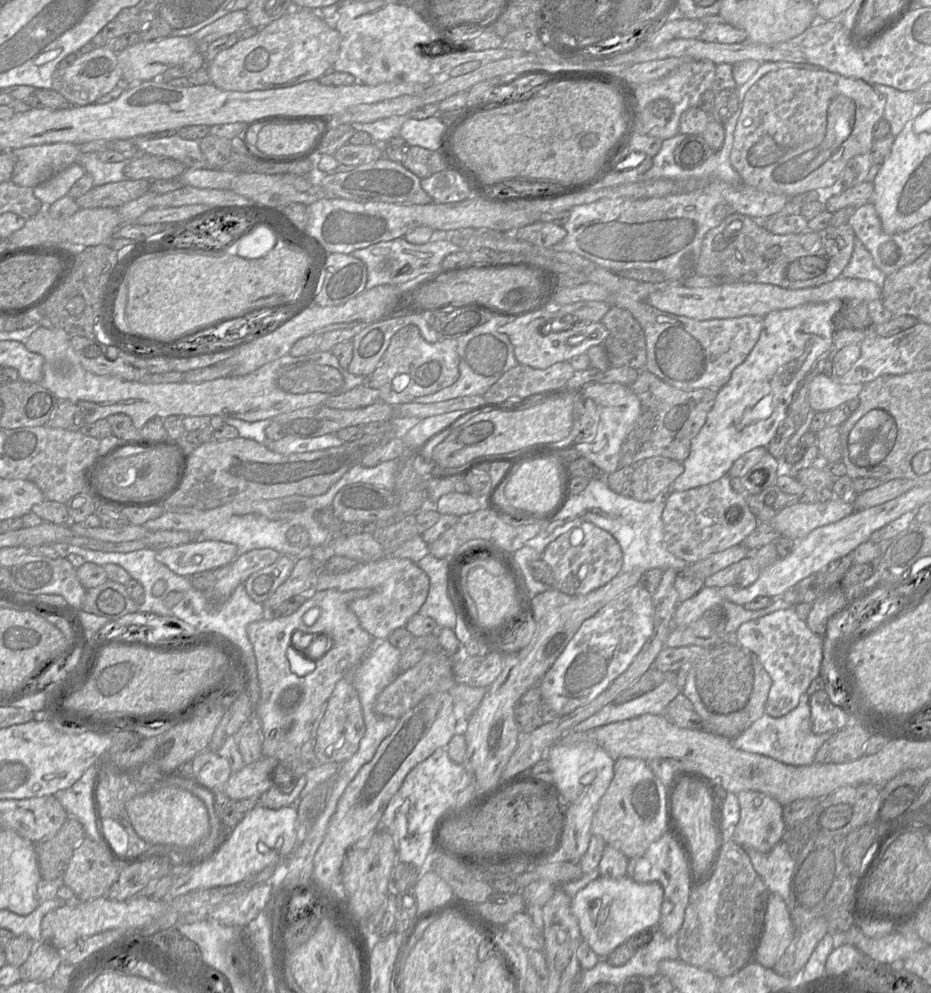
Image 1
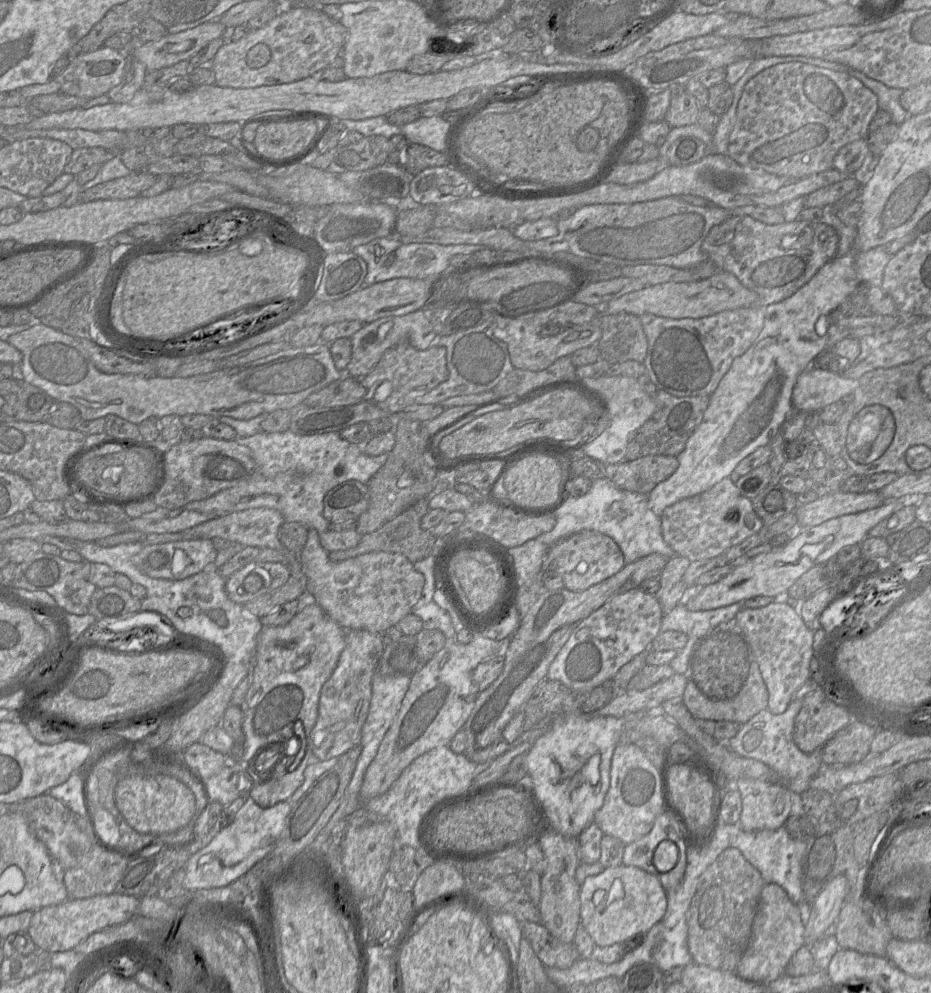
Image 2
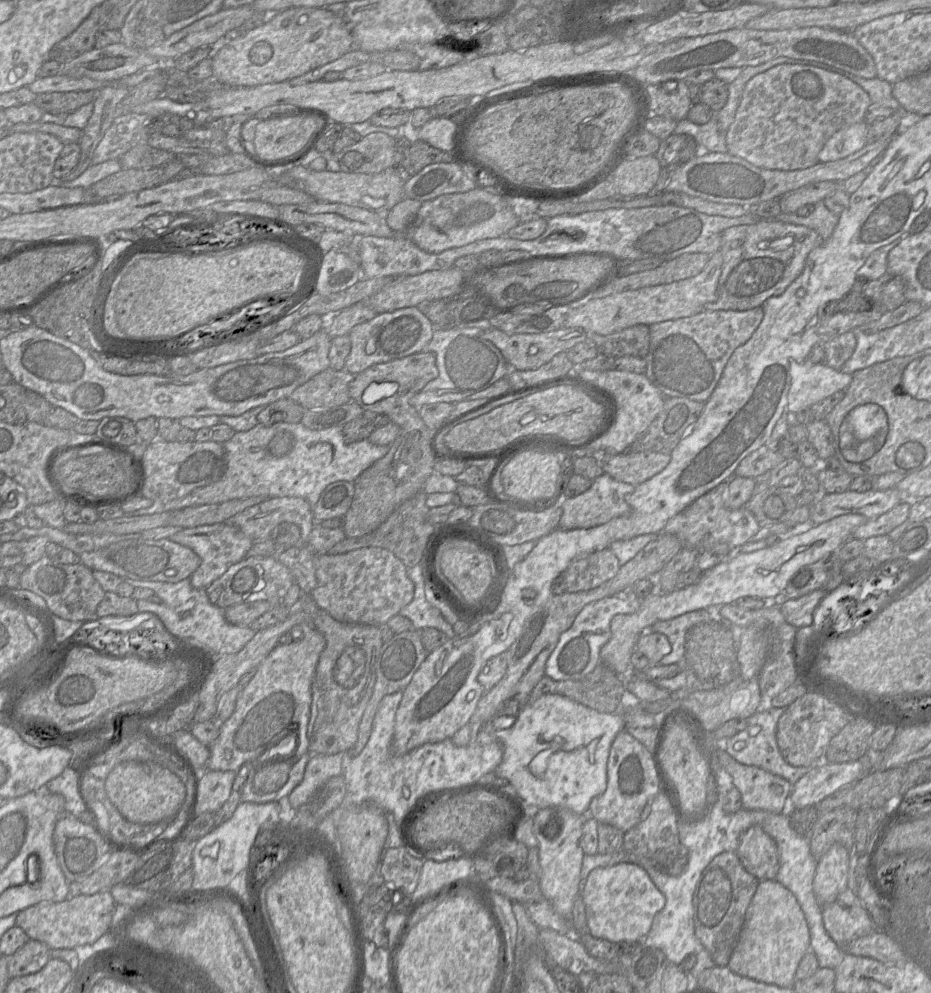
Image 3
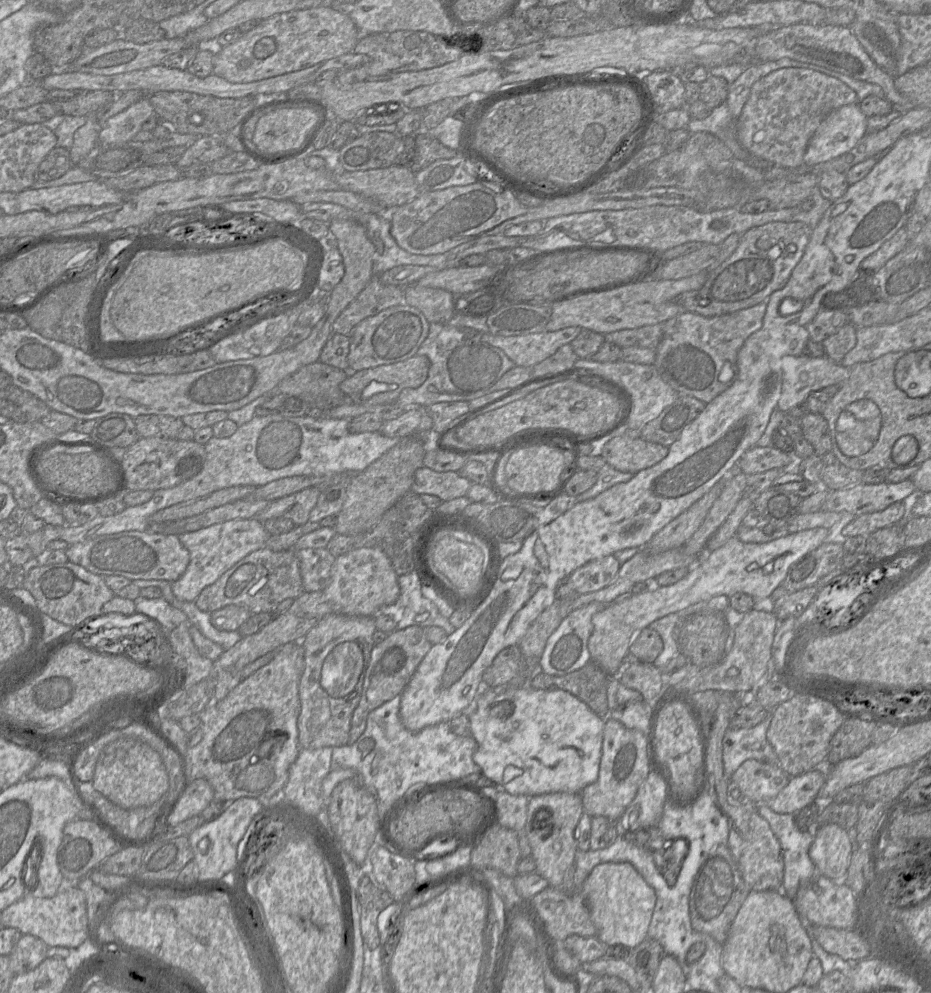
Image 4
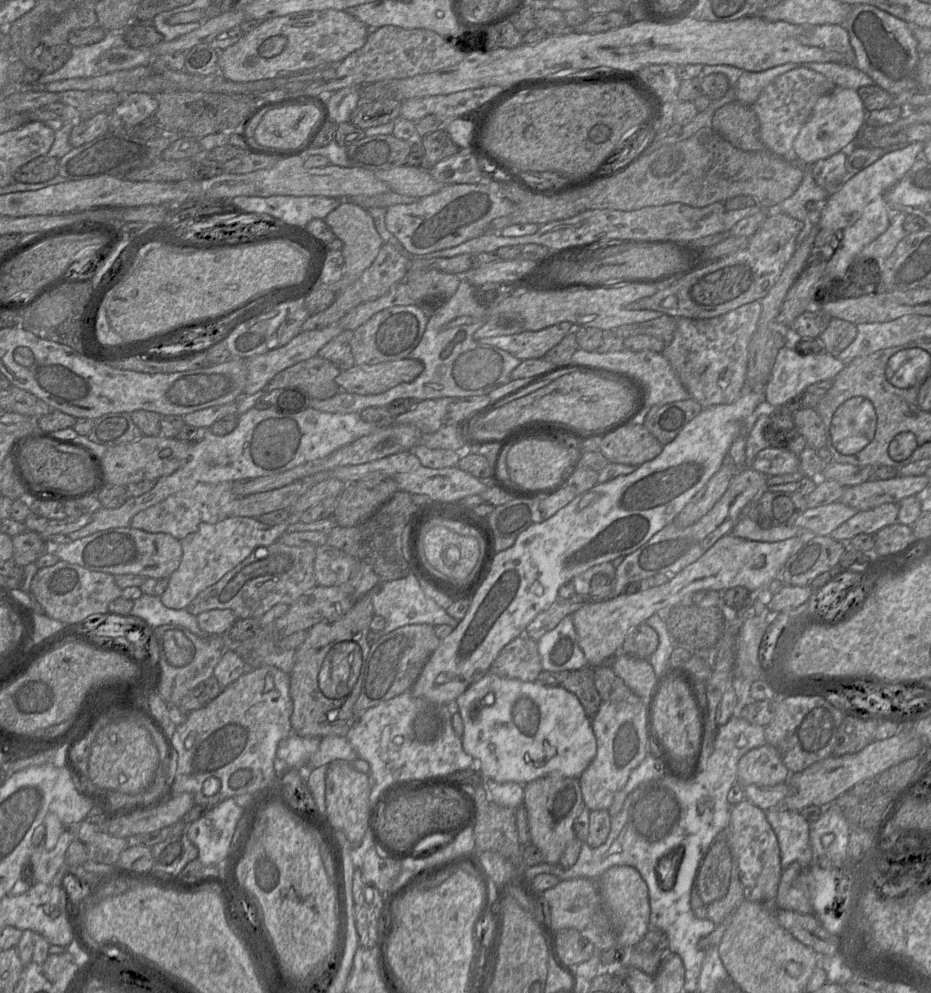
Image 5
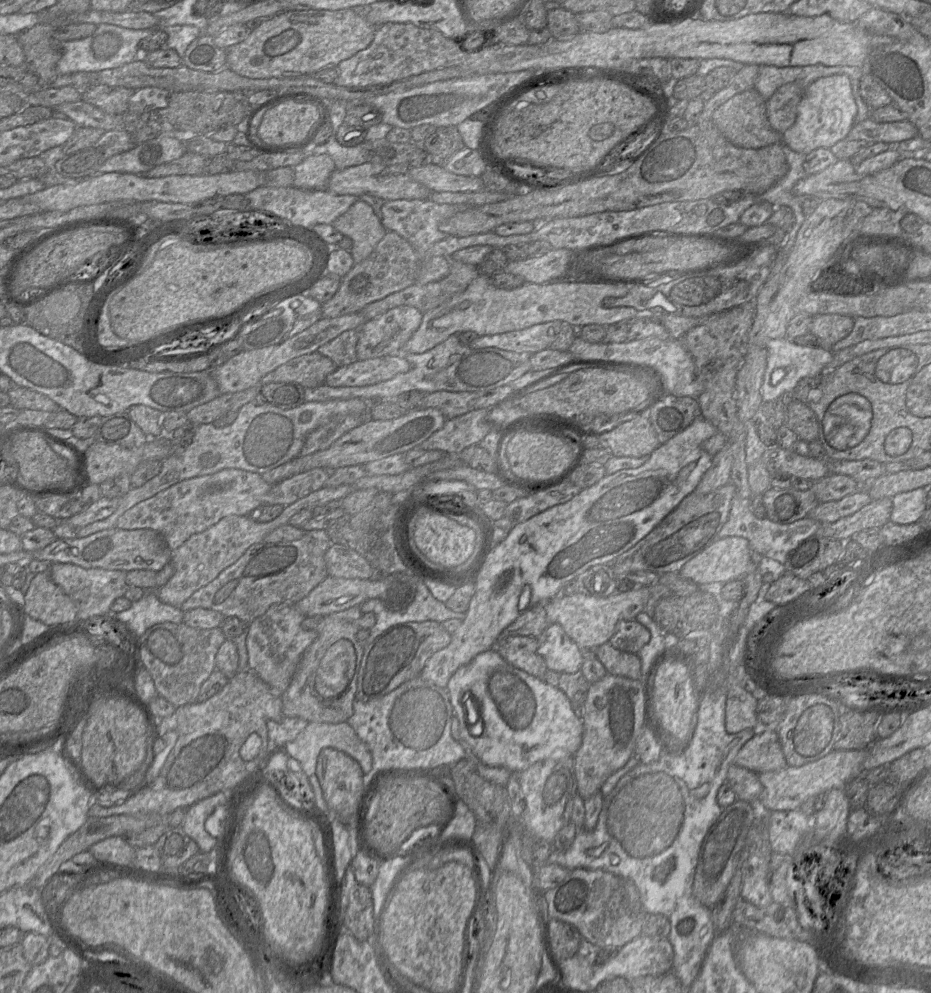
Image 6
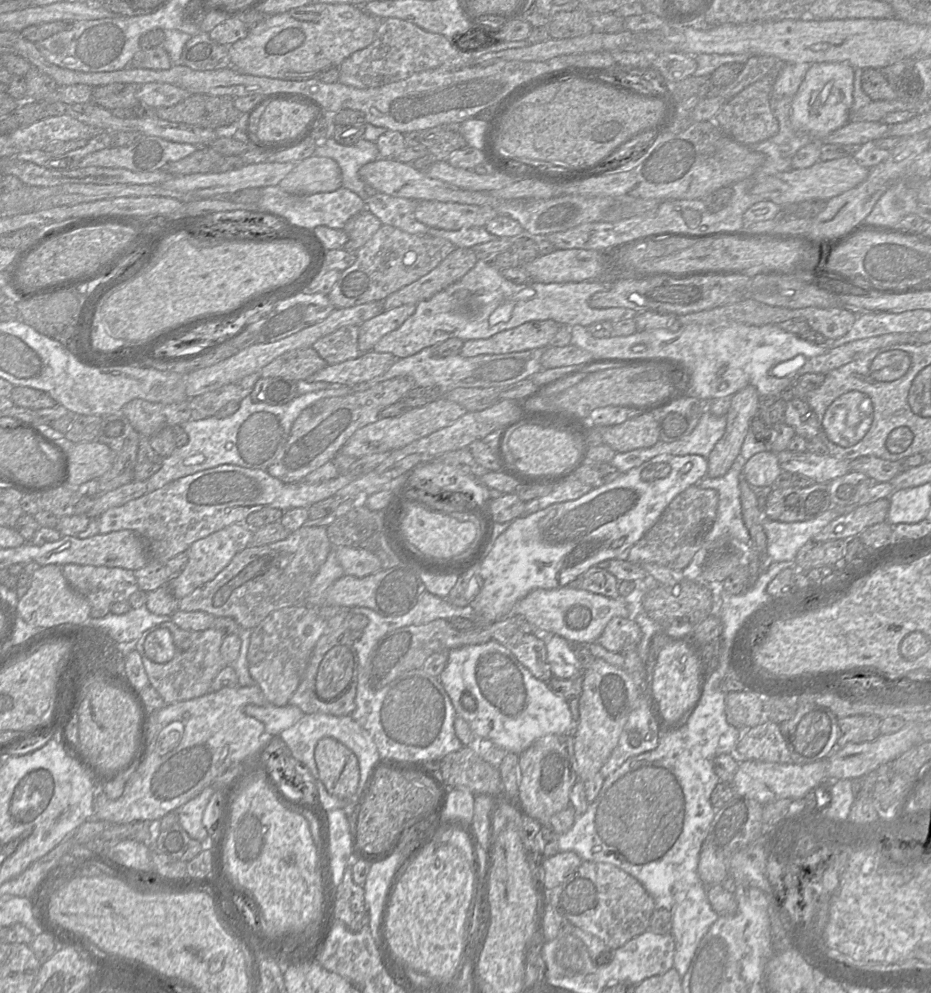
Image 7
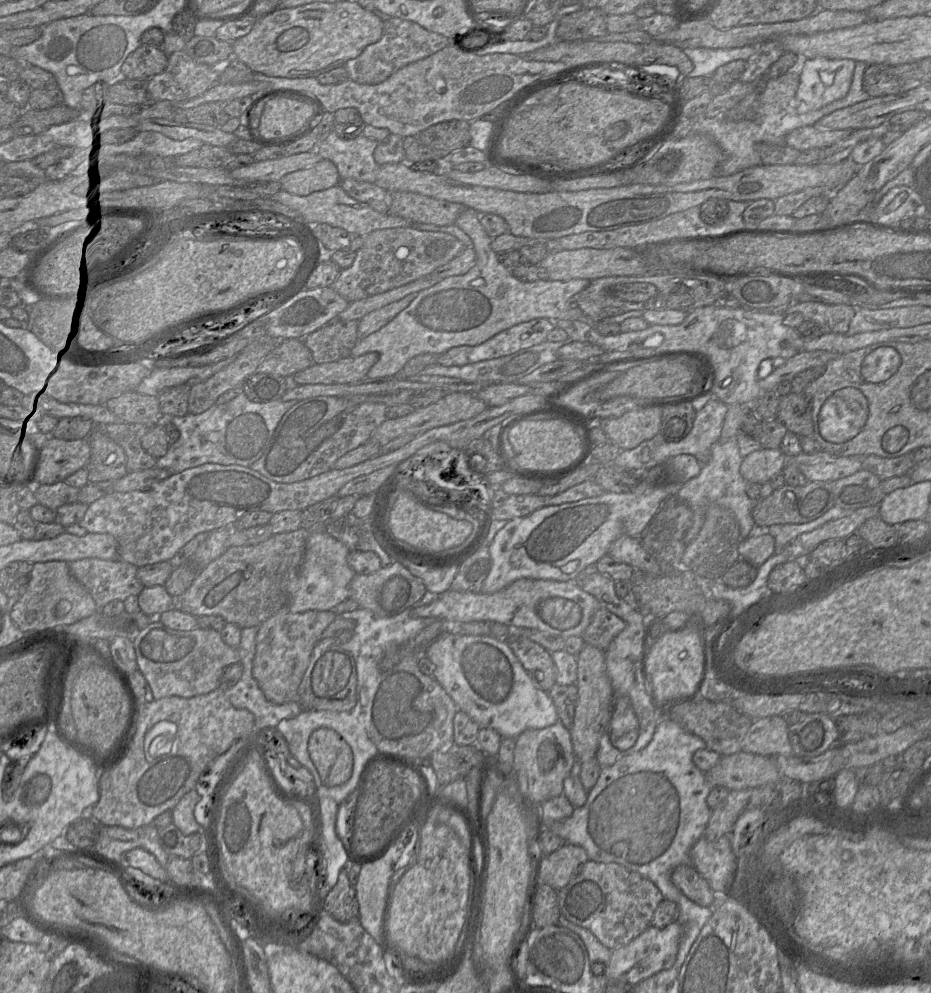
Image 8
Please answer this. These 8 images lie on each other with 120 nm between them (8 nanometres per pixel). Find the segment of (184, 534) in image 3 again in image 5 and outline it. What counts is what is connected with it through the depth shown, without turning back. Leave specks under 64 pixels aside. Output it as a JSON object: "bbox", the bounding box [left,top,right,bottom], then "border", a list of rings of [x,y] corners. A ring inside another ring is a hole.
{"bbox":[161,516,299,609],"border":[[[289,516],[284,522],[269,526],[253,517],[228,517],[218,523],[203,523],[181,543],[182,556],[178,568],[171,574],[161,602],[170,609],[186,609],[191,601],[203,590],[218,582],[227,572],[246,559],[260,546],[273,544],[287,531],[290,524],[299,517]]]}

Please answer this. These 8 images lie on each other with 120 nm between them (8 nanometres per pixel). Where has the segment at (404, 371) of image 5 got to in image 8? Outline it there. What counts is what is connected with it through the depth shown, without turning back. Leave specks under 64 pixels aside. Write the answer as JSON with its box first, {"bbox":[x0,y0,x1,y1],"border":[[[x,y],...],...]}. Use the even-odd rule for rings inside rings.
{"bbox":[293,352,378,385],"border":[[[368,352],[358,357],[349,356],[334,362],[313,364],[296,372],[293,378],[298,385],[352,384],[365,379],[378,359],[377,352]]]}

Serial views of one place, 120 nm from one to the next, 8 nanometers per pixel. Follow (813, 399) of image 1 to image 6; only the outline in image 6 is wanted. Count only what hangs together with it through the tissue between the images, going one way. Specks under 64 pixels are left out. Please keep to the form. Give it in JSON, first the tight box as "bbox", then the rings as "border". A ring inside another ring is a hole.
{"bbox":[761,337,834,402],"border":[[[787,337],[770,340],[767,344],[767,353],[767,364],[761,386],[763,402],[777,400],[784,393],[794,391],[797,384],[803,378],[826,373],[826,371],[830,369],[830,364],[833,361],[834,355],[830,348],[801,346]],[[777,368],[784,368],[786,370],[786,375],[777,385],[773,386],[771,384],[771,375]]]}

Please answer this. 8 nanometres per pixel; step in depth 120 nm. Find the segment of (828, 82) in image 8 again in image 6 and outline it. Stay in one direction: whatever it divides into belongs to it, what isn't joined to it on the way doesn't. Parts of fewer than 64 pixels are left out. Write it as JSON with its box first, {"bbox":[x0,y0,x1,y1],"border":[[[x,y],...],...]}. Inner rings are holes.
{"bbox":[781,74,856,155],"border":[[[839,74],[821,77],[805,88],[797,106],[795,123],[782,133],[781,143],[804,155],[817,148],[830,149],[846,138],[855,123],[856,114],[850,78]]]}

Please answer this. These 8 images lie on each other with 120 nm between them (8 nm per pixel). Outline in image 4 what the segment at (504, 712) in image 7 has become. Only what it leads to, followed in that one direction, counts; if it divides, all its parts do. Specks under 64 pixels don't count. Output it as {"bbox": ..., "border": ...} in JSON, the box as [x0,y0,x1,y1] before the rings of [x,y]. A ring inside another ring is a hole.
{"bbox":[466,686,605,796],"border":[[[530,686],[519,687],[496,687],[482,688],[472,707],[467,710],[466,715],[469,717],[471,724],[471,736],[477,742],[477,749],[473,754],[473,761],[479,766],[481,772],[491,781],[498,784],[501,789],[512,795],[535,796],[555,792],[581,793],[589,784],[594,783],[599,774],[599,766],[602,755],[603,731],[605,719],[597,716],[583,701],[563,690],[536,690]],[[504,712],[510,712],[510,716],[503,719],[501,715]]]}

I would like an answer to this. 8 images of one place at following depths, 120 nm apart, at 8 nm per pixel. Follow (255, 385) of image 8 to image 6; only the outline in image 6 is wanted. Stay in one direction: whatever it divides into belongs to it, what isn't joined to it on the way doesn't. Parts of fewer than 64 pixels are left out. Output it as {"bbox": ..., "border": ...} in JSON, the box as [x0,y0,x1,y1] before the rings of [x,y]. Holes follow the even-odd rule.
{"bbox":[254,382,305,409],"border":[[[273,382],[264,385],[254,400],[267,401],[282,409],[295,408],[305,401],[305,388],[296,382]]]}

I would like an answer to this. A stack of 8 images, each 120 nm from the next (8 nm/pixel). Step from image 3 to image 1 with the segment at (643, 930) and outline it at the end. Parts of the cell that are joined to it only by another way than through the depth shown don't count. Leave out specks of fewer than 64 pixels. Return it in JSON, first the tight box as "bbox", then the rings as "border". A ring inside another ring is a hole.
{"bbox":[572,877,664,958],"border":[[[599,877],[572,898],[572,913],[578,921],[582,939],[600,958],[607,958],[617,947],[647,935],[657,927],[664,891],[658,882],[639,883],[631,877]]]}

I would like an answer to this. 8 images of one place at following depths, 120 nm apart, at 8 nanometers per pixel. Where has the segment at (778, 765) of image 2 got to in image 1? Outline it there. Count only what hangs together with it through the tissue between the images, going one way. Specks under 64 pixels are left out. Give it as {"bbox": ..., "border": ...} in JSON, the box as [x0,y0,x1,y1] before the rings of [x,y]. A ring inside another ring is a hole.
{"bbox":[732,695,832,767],"border":[[[802,695],[799,704],[779,718],[773,718],[765,712],[762,717],[732,740],[734,747],[747,753],[772,758],[786,765],[799,767],[814,763],[818,749],[832,734],[812,732],[808,700],[808,695]]]}

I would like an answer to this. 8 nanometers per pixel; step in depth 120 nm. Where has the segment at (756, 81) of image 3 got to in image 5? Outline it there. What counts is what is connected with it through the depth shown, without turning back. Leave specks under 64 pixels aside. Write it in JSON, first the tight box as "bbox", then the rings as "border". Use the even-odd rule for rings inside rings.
{"bbox":[751,68,835,163],"border":[[[807,68],[790,70],[776,77],[751,106],[760,123],[760,137],[766,149],[785,160],[797,163],[793,142],[810,117],[816,101],[832,92],[835,83],[826,76]]]}

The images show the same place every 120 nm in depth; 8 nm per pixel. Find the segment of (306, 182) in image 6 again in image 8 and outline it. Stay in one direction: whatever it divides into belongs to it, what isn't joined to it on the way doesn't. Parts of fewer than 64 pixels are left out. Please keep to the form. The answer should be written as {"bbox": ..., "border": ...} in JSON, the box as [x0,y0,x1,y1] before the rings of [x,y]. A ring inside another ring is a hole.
{"bbox":[279,159,340,196],"border":[[[328,159],[283,176],[279,183],[281,189],[298,196],[307,196],[313,192],[325,190],[340,182],[336,166]]]}

